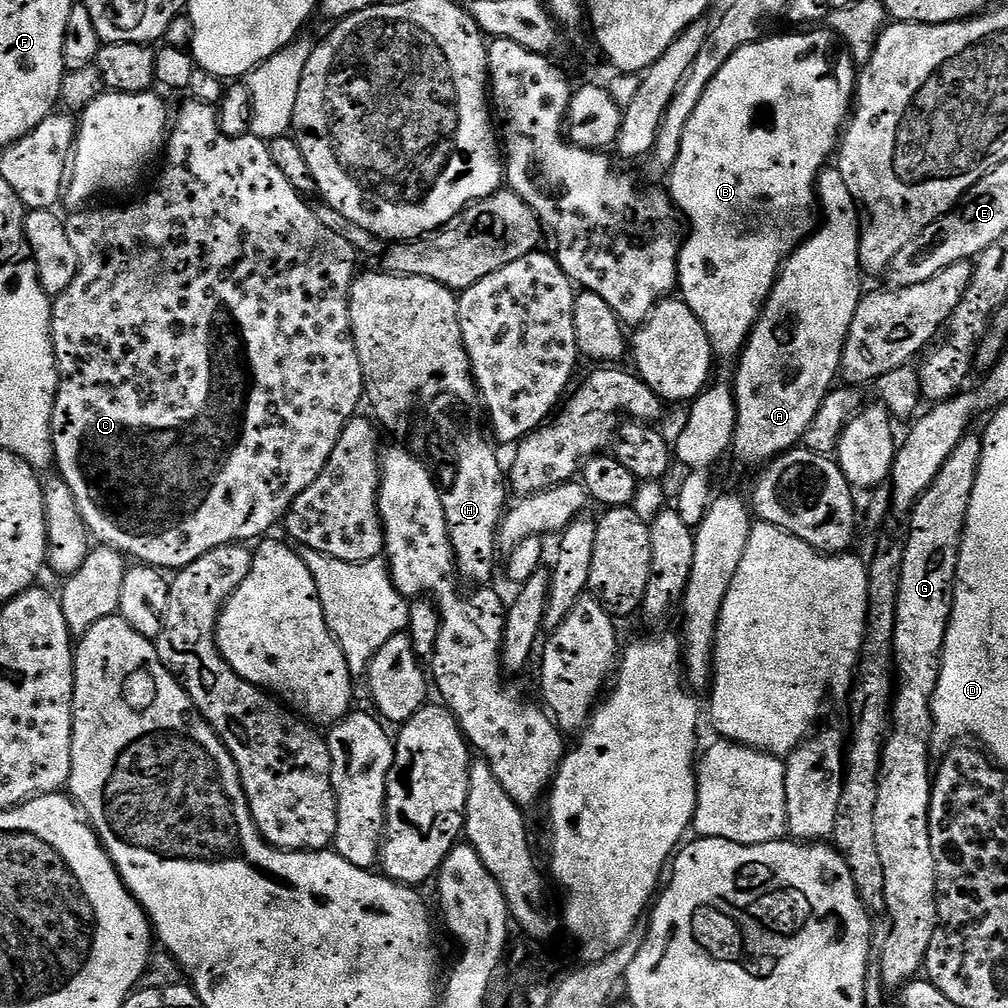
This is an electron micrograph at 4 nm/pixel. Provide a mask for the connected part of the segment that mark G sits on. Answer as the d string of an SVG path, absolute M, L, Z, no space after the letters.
M969 434L954 446L946 466L938 470L931 486L918 498L908 520L908 536L904 540L902 578L898 582L896 625L892 639L894 657L894 695L890 709L890 731L884 741L884 756L880 760L878 806L874 806L874 839L878 842L878 858L882 860L884 875L884 912L892 929L884 940L884 949L878 952L882 978L889 989L899 989L923 969L926 950L937 926L936 875L934 858L930 854L928 815L932 797L933 765L928 765L928 739L932 736L934 697L940 681L940 661L944 659L946 630L952 617L952 600L956 597L956 571L960 561L960 547L964 537L964 523L974 494L974 482L984 453L984 442L979 435Z

